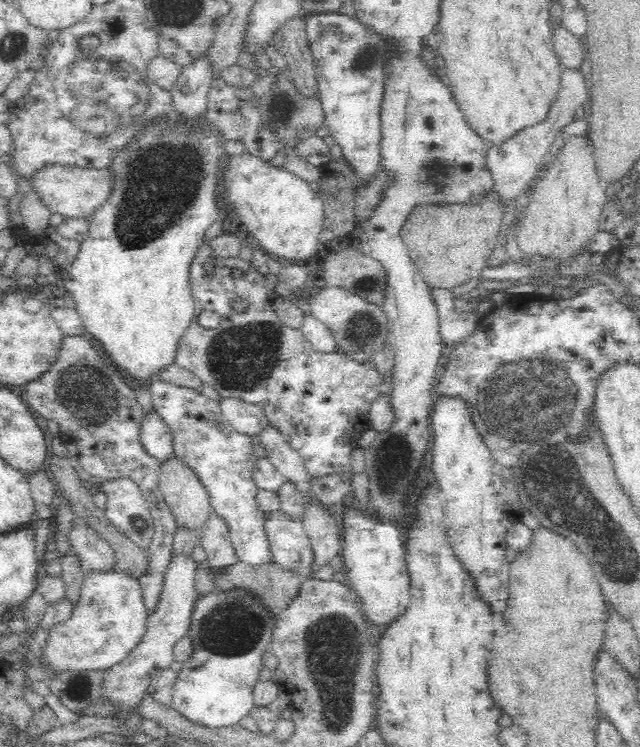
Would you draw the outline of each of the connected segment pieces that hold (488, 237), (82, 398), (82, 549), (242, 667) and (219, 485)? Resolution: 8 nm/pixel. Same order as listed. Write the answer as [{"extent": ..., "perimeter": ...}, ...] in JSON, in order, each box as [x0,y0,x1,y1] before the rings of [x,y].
[{"extent":[402,192,502,290],"perimeter":[[[492,192],[492,196],[482,202],[480,206],[474,208],[422,208],[415,210],[406,224],[402,227],[402,240],[406,243],[411,260],[418,268],[425,280],[425,283],[431,290],[448,290],[454,286],[462,286],[472,278],[481,277],[484,268],[487,267],[487,261],[493,254],[497,246],[496,236],[500,228],[502,219],[501,208],[497,201],[497,194]]]},{"extent":[20,336,178,617],"perimeter":[[[65,336],[58,362],[40,380],[35,380],[21,389],[20,394],[26,406],[34,413],[38,412],[42,418],[58,422],[58,436],[67,446],[69,460],[82,480],[99,486],[103,482],[124,477],[132,479],[139,486],[151,513],[154,532],[152,540],[144,549],[145,571],[137,579],[146,617],[154,617],[163,598],[164,576],[171,565],[171,544],[178,528],[159,491],[160,464],[146,454],[138,440],[143,416],[137,402],[136,390],[121,378],[121,374],[105,360],[100,349],[89,338]]]},{"extent":[70,517,116,576],"perimeter":[[[77,517],[74,530],[70,532],[70,542],[84,576],[106,574],[114,570],[116,566],[114,549]]]},{"extent":[171,591,276,730],"perimeter":[[[242,591],[232,593],[210,592],[199,596],[196,602],[193,624],[189,637],[196,647],[193,660],[184,663],[173,690],[171,707],[178,711],[190,724],[210,730],[221,730],[237,726],[246,716],[250,716],[253,705],[253,686],[263,667],[262,654],[268,650],[276,622],[270,620],[262,607]]]},{"extent":[146,379,273,570],"perimeter":[[[161,379],[152,382],[146,386],[146,389],[152,401],[153,412],[165,424],[167,431],[172,436],[175,458],[190,472],[193,472],[209,494],[211,505],[214,508],[213,514],[227,527],[228,538],[233,544],[237,559],[254,570],[272,564],[273,554],[265,529],[268,514],[261,511],[255,501],[258,488],[252,478],[252,469],[259,458],[254,455],[254,440],[232,428],[230,421],[224,417],[220,404],[202,394]]]}]

